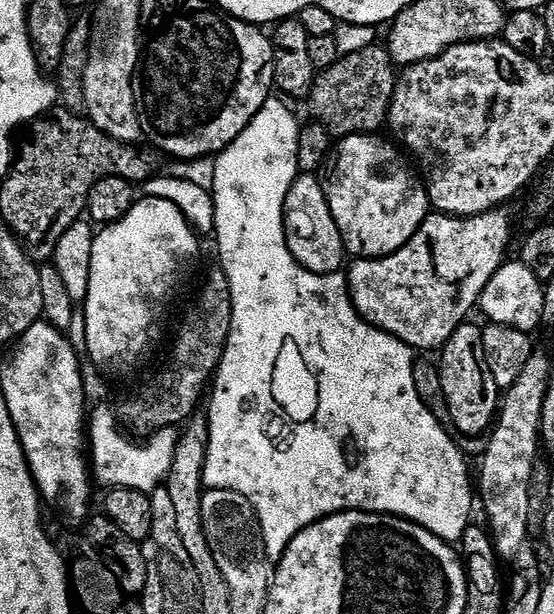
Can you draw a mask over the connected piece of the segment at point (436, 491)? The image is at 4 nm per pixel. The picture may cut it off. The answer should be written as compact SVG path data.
M270 96L262 108L246 124L246 128L224 151L215 159L216 171L212 174L212 198L196 182L187 182L184 178L160 178L153 176L143 183L142 190L149 198L170 200L186 216L193 230L201 235L208 234L216 226L216 246L220 249L222 271L229 280L232 293L233 322L229 332L228 343L221 358L220 366L211 387L212 399L208 402L206 417L208 420L208 455L204 465L204 484L208 490L229 490L238 492L238 496L246 496L256 509L258 534L262 539L262 550L279 560L284 549L292 543L294 536L307 526L313 526L322 518L332 514L340 514L343 510L365 510L367 514L392 514L395 518L405 518L438 536L444 542L456 544L470 528L468 522L472 518L472 498L474 502L474 482L468 479L466 458L456 446L454 440L446 434L442 424L438 424L426 404L418 396L414 386L414 351L402 339L379 330L362 317L354 308L352 293L348 291L347 273L315 274L298 264L286 244L284 231L284 205L286 196L301 173L298 164L298 140L300 139L301 119L292 115L286 106L285 99L280 96Z

